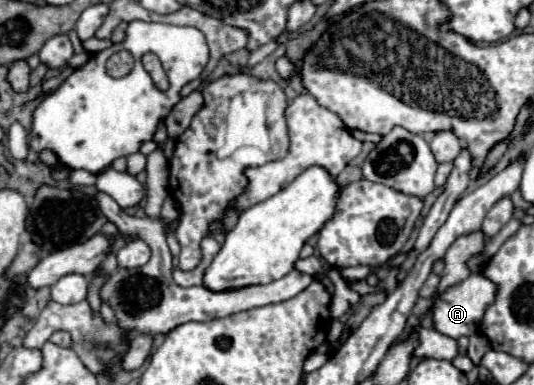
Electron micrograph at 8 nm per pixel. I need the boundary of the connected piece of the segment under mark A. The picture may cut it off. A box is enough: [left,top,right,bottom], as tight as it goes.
[433,273,497,339]

